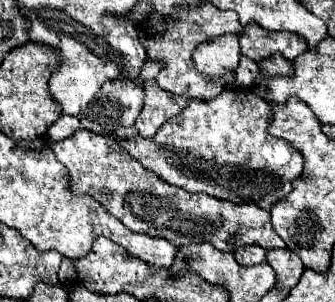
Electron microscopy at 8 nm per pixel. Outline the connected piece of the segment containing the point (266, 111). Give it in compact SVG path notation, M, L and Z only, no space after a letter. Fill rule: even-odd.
M225 90L225 94L217 96L213 102L197 102L197 100L191 100L175 118L169 118L169 122L165 122L161 126L161 130L151 136L151 138L143 138L135 126L121 126L117 130L113 130L113 138L115 142L125 150L129 152L133 158L137 158L141 162L141 166L149 172L153 172L155 176L159 176L163 182L171 184L171 186L177 186L177 188L183 188L187 192L203 192L203 194L209 194L213 198L219 198L219 200L229 200L229 202L237 202L237 204L255 204L263 210L269 210L275 202L283 200L291 190L293 190L293 180L297 180L301 174L303 174L303 156L301 152L297 152L289 142L281 140L281 138L273 138L267 130L269 130L269 118L273 116L271 112L271 106L263 100L263 98L257 98L253 92L247 92L247 90Z

